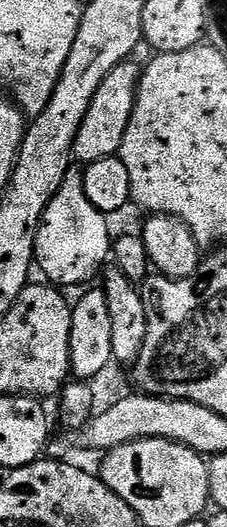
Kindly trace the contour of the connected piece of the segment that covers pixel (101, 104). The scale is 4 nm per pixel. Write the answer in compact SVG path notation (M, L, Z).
M131 60L123 62L117 68L113 68L113 72L105 76L105 80L101 80L101 88L97 88L97 96L93 96L93 104L89 104L89 112L85 112L85 120L75 141L74 157L80 163L96 162L118 155L121 140L125 140L125 128L129 128L129 120L133 116L135 94L139 91L141 70L133 63L134 61Z

